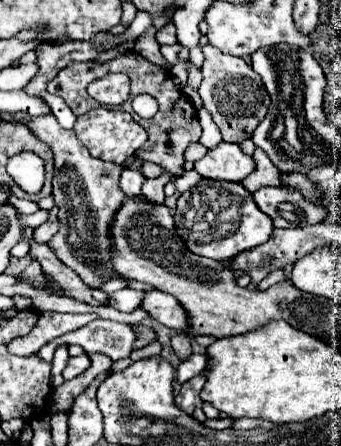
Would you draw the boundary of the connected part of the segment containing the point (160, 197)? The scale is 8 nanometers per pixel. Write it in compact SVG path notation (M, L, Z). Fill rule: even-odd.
M164 173L162 177L158 179L148 179L144 185L142 185L142 197L146 197L148 201L152 201L152 205L162 205L164 203L164 185L172 181L170 173Z

